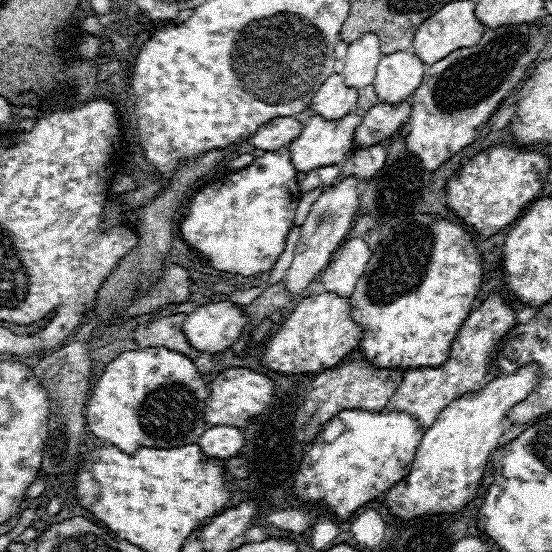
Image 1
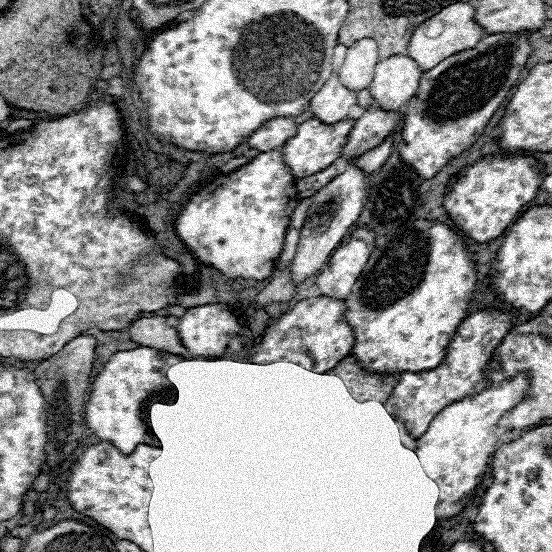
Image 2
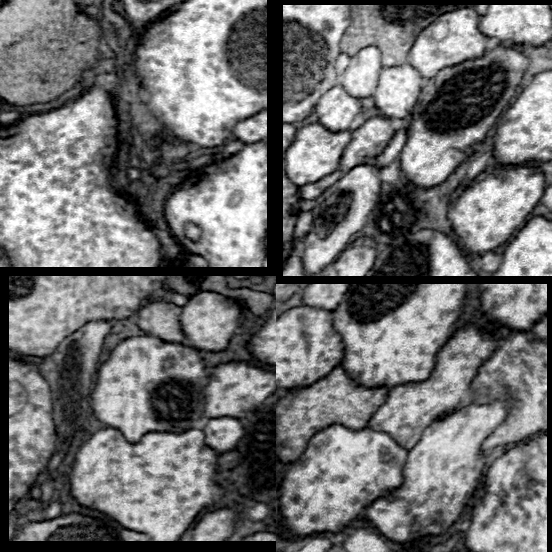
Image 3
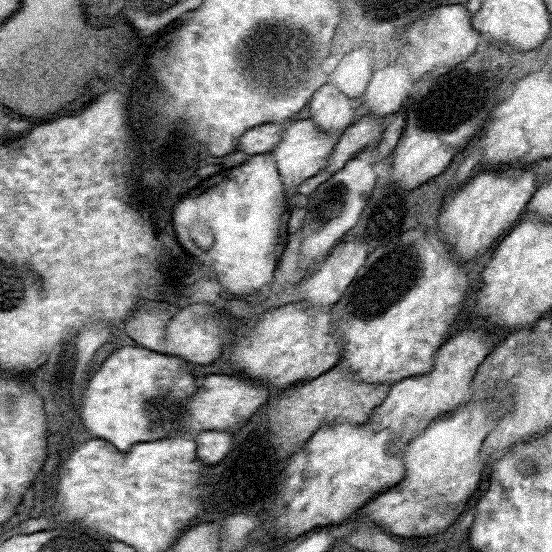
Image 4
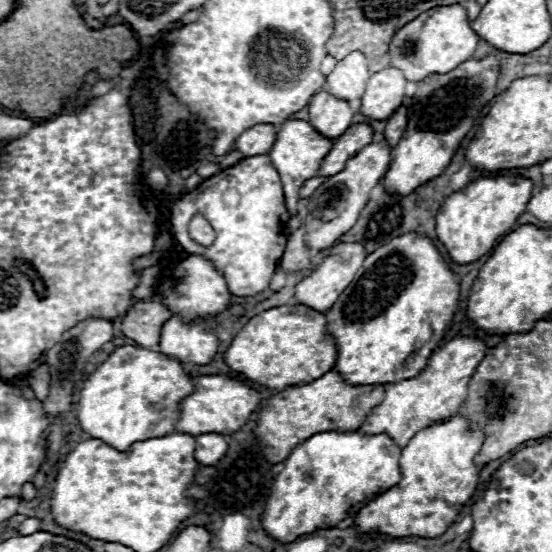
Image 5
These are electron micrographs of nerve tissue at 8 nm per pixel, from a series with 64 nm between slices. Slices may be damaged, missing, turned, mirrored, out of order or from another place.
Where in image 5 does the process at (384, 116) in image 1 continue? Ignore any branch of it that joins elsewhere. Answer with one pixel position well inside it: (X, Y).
(354, 139)

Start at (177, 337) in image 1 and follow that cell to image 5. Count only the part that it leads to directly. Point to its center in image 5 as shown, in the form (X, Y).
(143, 322)

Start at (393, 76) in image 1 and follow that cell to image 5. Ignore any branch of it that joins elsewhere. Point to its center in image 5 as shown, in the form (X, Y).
(385, 92)

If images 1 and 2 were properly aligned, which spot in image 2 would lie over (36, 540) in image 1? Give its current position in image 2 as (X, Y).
(36, 540)

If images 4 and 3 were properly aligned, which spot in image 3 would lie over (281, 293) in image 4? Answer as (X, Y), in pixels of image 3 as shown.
(276, 301)

